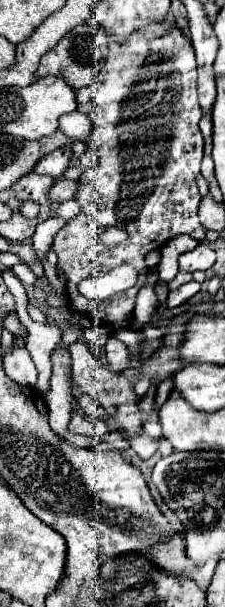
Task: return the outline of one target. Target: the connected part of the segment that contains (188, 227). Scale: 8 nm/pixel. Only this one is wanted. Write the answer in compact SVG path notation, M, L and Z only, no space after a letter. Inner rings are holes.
M169 20L169 26L169 32L155 38L147 36L147 28L137 30L123 43L120 43L116 36L105 32L109 54L105 68L97 74L93 82L95 98L93 110L89 112L93 120L93 130L87 140L87 146L99 156L99 160L77 180L79 190L75 194L75 200L79 202L81 212L57 232L51 246L59 258L57 268L67 278L67 296L71 308L75 312L99 316L99 320L105 320L105 324L113 326L115 330L127 328L127 318L131 316L135 306L135 294L145 282L145 254L149 250L165 246L165 242L177 234L189 234L195 240L205 238L205 228L199 224L197 216L197 208L201 202L197 178L201 174L199 168L203 158L203 136L199 132L201 108L197 104L197 76L193 70L181 70L157 74L145 80L143 68L135 68L135 64L131 64L131 44L191 44L189 36L177 26L177 22L173 24ZM145 108L167 110L167 114L159 112L135 118L135 110ZM107 226L125 228L129 232L129 238L123 244L109 248L95 244L95 232L101 232ZM119 264L129 264L139 270L137 286L117 294L117 298L113 300L97 302L91 308L91 300L79 294L77 284L85 278L107 274Z

